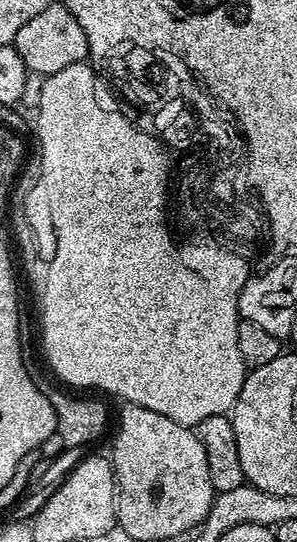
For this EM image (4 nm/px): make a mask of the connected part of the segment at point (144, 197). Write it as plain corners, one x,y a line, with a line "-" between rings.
73,65
45,78
36,112
36,145
46,145
46,173
42,173
40,188
30,196
30,209
34,209
34,205
46,205
46,213
50,213
54,229
58,229
58,257
54,257
54,269
50,269
50,285
46,285
46,309
40,314
40,349
44,354
45,364
50,364
54,368
53,376
67,386
79,385
82,388
79,390
82,391
103,389
114,397
123,397
123,402
148,407
148,411
156,411
168,419
176,419
176,423
181,425
196,427
200,419
208,419
208,415
229,414
240,395
240,387
248,372
244,359
240,359
240,347
236,347
236,331
240,320
240,291
252,271
241,269
239,264
231,262
222,253
194,253
190,248
180,251
170,243
162,243
160,237
154,237
154,227
160,223
154,221
154,181
162,181
163,158
154,157
154,141
150,141
150,137
142,137
138,125
131,118
129,121
125,117
127,114
114,97
106,97
102,85
98,85
98,81
94,81
94,77
86,73
86,69
77,69

